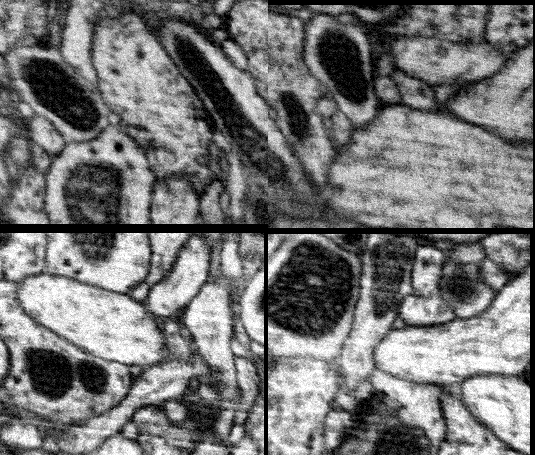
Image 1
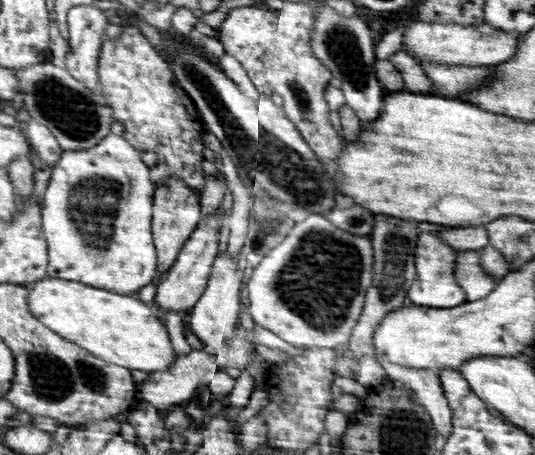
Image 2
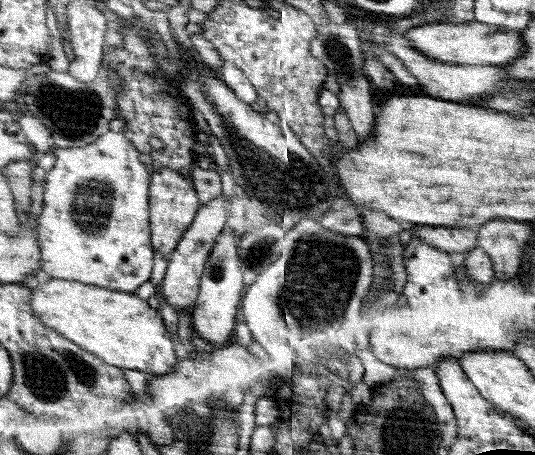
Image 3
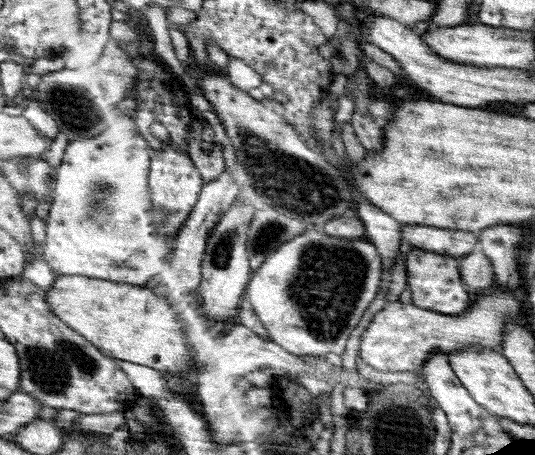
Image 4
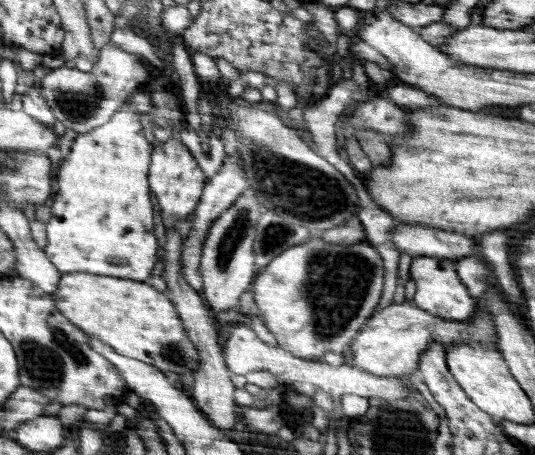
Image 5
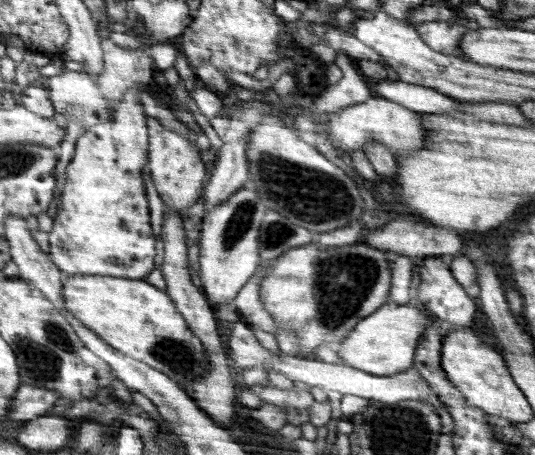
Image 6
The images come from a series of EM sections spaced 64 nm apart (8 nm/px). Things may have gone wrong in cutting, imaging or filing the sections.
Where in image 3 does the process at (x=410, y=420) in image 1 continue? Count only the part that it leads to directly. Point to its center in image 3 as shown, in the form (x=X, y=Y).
(x=428, y=378)

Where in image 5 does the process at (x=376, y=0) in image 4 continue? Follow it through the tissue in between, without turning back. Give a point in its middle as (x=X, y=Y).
(x=414, y=16)

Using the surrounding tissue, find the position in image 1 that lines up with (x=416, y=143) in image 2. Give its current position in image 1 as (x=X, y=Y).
(x=413, y=157)

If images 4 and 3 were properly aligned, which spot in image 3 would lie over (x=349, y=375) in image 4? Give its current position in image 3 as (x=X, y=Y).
(x=356, y=370)

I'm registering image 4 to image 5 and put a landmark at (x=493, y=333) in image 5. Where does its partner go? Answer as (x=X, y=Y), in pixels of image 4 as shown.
(x=491, y=329)

